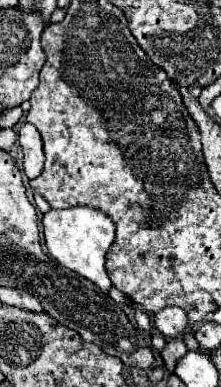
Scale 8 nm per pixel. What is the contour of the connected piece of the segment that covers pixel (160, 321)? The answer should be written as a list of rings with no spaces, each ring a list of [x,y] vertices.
[[[165,307],[153,315],[153,325],[165,339],[175,339],[185,333],[189,319],[181,307]]]

